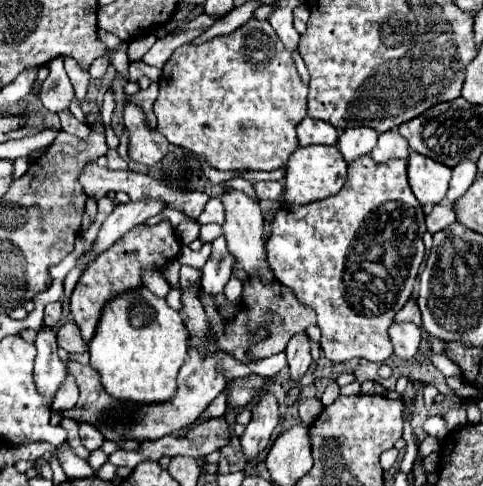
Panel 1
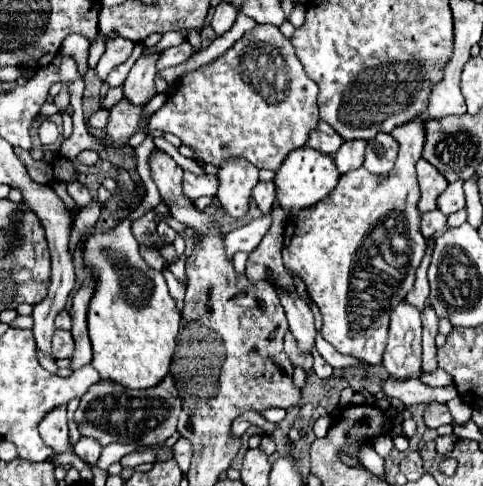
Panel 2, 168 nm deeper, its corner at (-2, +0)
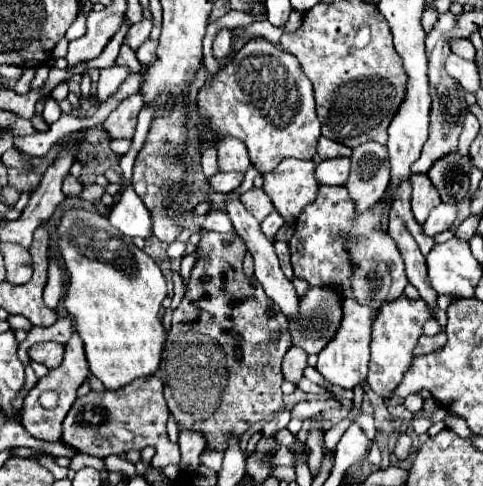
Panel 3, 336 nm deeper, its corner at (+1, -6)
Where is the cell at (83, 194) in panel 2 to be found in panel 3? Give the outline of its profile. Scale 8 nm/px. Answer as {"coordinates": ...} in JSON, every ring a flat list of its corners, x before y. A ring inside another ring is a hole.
{"coordinates":[[67,174,65,180,63,180,63,194,65,196,77,196,81,190,83,190,83,186,77,182,77,178]]}

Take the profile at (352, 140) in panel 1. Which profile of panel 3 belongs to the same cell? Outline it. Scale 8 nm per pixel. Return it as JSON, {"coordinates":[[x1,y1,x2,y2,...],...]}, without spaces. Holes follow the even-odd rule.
{"coordinates":[[331,158,323,160,315,168,315,178,319,186,343,186,349,174,349,158]]}

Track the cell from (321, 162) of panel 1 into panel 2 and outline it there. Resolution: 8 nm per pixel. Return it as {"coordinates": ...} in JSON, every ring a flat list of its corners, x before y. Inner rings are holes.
{"coordinates":[[302,146,298,150,292,150,286,160,282,162,278,174,276,174,276,198,278,198,278,204,282,204,282,208,294,216,298,214,302,208,308,208,316,202,320,202,326,194,330,194,330,190,336,188,340,180,340,172,338,168,334,168,334,158,332,156,326,156,314,148,308,148,308,146]]}

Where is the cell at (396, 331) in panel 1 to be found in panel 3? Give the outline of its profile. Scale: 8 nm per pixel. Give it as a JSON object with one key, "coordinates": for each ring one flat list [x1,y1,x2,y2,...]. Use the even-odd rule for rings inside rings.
{"coordinates":[[401,294,391,302,383,302,383,310,379,310,379,314,375,316,371,332,371,360,369,360,367,384,383,400,391,398,395,386,399,386,405,372,409,370,417,338,423,334,421,328,429,318,431,318,431,308,427,306,427,302,421,298,411,300,405,294]]}

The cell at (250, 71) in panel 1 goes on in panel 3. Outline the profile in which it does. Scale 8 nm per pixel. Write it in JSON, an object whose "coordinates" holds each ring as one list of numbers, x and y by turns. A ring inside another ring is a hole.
{"coordinates":[[253,40,247,42,239,52,235,52,233,60,219,70,219,74,207,82,197,96,197,106,201,118,211,118,211,128,215,134,215,142,221,136,231,134,247,144,251,164,259,168,263,174,271,172,283,158,299,158,313,160,317,156,317,140,321,136,321,122,315,114,313,86,309,78,303,74,299,60,293,54,283,52,279,46,269,40]]}

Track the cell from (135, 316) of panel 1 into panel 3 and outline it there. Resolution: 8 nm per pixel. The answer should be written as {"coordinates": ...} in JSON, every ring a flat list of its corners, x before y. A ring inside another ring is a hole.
{"coordinates":[[69,208,63,212,57,226,57,236,59,256,69,276,63,304,83,340,89,372,99,378,107,390,119,390,137,378,153,376,159,368,165,342,159,310,163,308,161,302,167,296,167,282,155,260,139,250,129,236,113,228,107,218,83,208]]}

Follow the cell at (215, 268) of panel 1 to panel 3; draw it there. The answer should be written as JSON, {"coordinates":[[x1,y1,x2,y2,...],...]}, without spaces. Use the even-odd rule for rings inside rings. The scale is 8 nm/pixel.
{"coordinates":[[271,212,271,214,261,222,261,230,263,230,263,234,265,234,269,240,273,240,275,232,277,232,283,224,285,224,283,216,281,216,279,212]]}

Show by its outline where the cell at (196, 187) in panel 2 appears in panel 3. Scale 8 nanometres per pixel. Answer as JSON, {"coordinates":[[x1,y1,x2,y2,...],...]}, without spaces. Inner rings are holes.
{"coordinates":[[219,172,217,176,209,178,209,190,227,194,227,192,233,192,235,188,239,188,241,182,243,182,243,174,239,174,239,172,231,172,231,174]]}

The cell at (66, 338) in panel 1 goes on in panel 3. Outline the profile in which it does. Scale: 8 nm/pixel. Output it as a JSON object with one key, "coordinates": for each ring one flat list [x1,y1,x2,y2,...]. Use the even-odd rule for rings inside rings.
{"coordinates":[[43,342,29,348,29,358,47,368,57,368,63,360,63,354,65,354,65,348,57,342]]}

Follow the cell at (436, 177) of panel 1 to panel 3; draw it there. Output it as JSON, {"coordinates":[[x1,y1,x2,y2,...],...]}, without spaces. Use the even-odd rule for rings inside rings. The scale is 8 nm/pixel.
{"coordinates":[[413,174,409,178,411,186,413,186,413,194,411,194,411,210,413,216,419,224,423,224,431,212,431,208,435,208,441,198,439,192,435,192,435,186,431,186,431,180,423,174]]}

